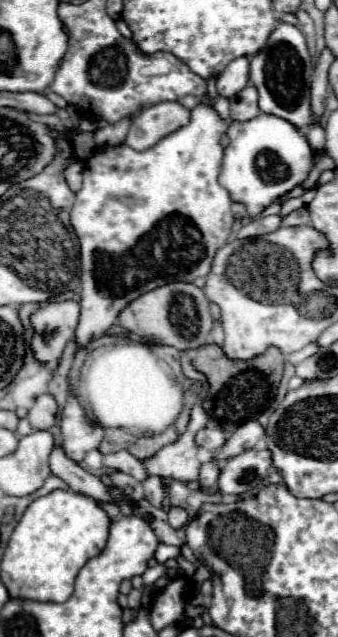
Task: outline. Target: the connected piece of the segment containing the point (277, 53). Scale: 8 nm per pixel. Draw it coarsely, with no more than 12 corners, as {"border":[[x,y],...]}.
{"border":[[277,21],[251,55],[263,113],[305,129],[313,59],[305,35]]}

